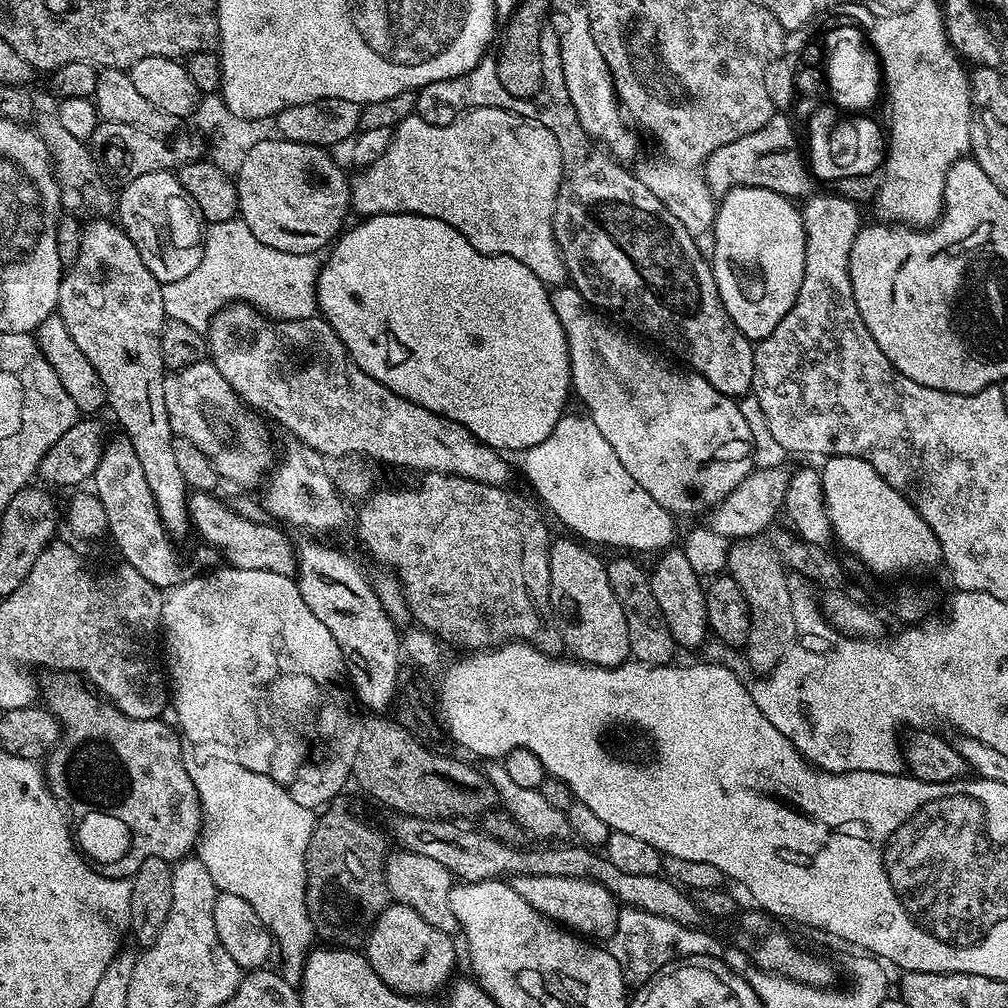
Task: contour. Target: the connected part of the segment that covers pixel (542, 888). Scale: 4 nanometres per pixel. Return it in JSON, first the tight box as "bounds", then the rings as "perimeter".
{"bounds":[510,876,620,942],"perimeter":[[[514,876],[510,883],[534,910],[589,941],[608,942],[615,932],[620,914],[618,901],[597,881],[582,877]]]}

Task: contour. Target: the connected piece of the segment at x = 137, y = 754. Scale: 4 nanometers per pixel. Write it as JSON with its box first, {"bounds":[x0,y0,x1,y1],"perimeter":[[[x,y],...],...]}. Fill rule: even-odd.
{"bounds":[42,672,206,878],"perimeter":[[[52,672],[49,677],[49,680],[45,684],[43,681],[42,684],[42,700],[48,711],[54,713],[58,718],[61,733],[60,740],[56,743],[56,749],[46,757],[46,763],[43,765],[44,775],[48,777],[48,789],[56,795],[56,799],[67,809],[71,819],[74,821],[74,839],[79,851],[85,857],[88,858],[89,856],[97,864],[98,867],[96,868],[101,875],[117,878],[131,878],[138,870],[138,866],[142,866],[142,862],[146,862],[146,858],[162,858],[169,862],[185,859],[191,853],[188,851],[191,848],[193,851],[197,847],[206,821],[204,819],[204,810],[200,807],[198,790],[191,778],[188,777],[189,765],[187,763],[184,764],[184,752],[180,749],[180,744],[182,745],[181,733],[171,723],[168,725],[167,719],[164,718],[158,720],[135,720],[129,716],[123,716],[111,702],[89,687],[75,672]]]}

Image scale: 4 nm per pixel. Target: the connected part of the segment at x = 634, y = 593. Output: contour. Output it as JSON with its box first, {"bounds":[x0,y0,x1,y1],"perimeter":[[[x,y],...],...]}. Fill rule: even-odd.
{"bounds":[608,554,678,665],"perimeter":[[[620,554],[617,560],[609,559],[608,577],[610,586],[614,590],[614,598],[618,598],[618,606],[622,606],[622,614],[626,614],[626,630],[630,638],[630,653],[639,663],[671,665],[672,655],[678,652],[678,645],[670,634],[670,626],[666,626],[666,618],[662,618],[662,610],[658,610],[657,599],[651,590],[649,573],[640,569],[636,560],[631,560],[631,555]]]}

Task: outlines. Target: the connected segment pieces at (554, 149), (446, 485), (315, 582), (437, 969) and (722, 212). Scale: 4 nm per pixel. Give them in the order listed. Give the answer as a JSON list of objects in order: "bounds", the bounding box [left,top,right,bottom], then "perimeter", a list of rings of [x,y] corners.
[{"bounds":[350,108,568,286],"perimeter":[[[472,108],[446,126],[434,126],[422,117],[413,114],[405,118],[395,128],[390,146],[386,146],[386,154],[382,154],[382,158],[378,158],[378,162],[357,171],[355,175],[350,180],[352,186],[350,208],[355,215],[357,212],[357,217],[367,218],[370,216],[384,216],[387,212],[405,212],[415,216],[438,218],[442,222],[454,226],[454,230],[458,230],[458,234],[462,234],[462,238],[466,238],[466,242],[470,242],[470,246],[474,246],[474,250],[478,250],[483,256],[518,258],[518,262],[522,262],[522,266],[528,267],[546,286],[560,286],[568,280],[568,272],[564,268],[564,259],[560,253],[560,247],[557,246],[556,240],[552,236],[554,194],[560,189],[560,179],[564,177],[562,150],[558,150],[558,141],[555,140],[554,134],[550,134],[550,130],[546,130],[546,126],[542,126],[538,122],[527,120],[518,114],[507,112],[501,108]]]},{"bounds":[356,472,565,656],"perimeter":[[[425,472],[419,479],[417,484],[412,484],[409,488],[384,488],[381,492],[373,491],[361,503],[365,504],[361,506],[360,513],[356,516],[356,532],[360,535],[365,550],[378,563],[393,564],[396,567],[394,575],[404,590],[404,601],[408,603],[411,619],[420,620],[419,627],[431,632],[441,641],[453,640],[454,643],[461,644],[464,650],[483,650],[489,646],[523,642],[548,656],[560,656],[565,651],[565,646],[560,627],[556,624],[556,613],[552,611],[550,598],[550,558],[548,557],[550,535],[548,536],[548,524],[544,521],[545,513],[538,507],[537,501],[531,495],[528,497],[515,492],[512,486],[483,484],[470,478],[447,476],[445,472]]]},{"bounds":[296,538,402,713],"perimeter":[[[314,538],[298,540],[296,549],[299,592],[306,606],[310,606],[314,618],[334,634],[334,642],[338,642],[338,650],[342,650],[344,671],[348,673],[348,683],[355,699],[359,703],[361,700],[369,708],[369,713],[387,713],[393,707],[396,690],[402,680],[402,636],[399,631],[396,633],[397,621],[382,606],[371,579],[366,578],[346,553]]]},{"bounds":[366,902,456,998],"perimeter":[[[392,902],[372,924],[372,931],[366,937],[366,955],[378,978],[382,978],[388,988],[402,996],[432,998],[453,979],[456,944],[452,939],[449,933],[430,926],[418,910],[408,904]]]},{"bounds":[711,188,806,340],"perimeter":[[[733,188],[719,201],[711,240],[712,273],[726,314],[747,340],[765,340],[786,318],[802,286],[806,234],[800,208],[782,194],[774,194],[774,190]]]}]

